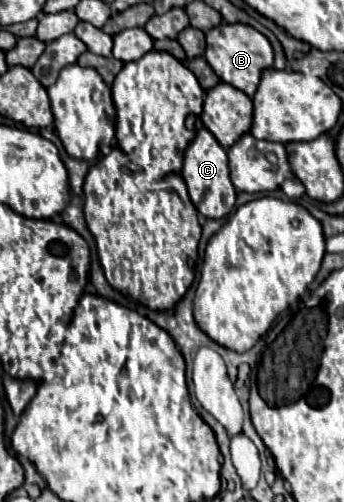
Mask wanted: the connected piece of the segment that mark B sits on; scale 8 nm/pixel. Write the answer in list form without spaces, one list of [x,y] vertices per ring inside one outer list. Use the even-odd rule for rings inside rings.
[[[224,22],[206,32],[206,44],[208,46],[206,46],[204,58],[208,60],[212,70],[220,76],[220,80],[236,86],[248,96],[254,96],[262,70],[270,68],[274,60],[274,52],[272,52],[268,38],[248,24],[226,24]]]

